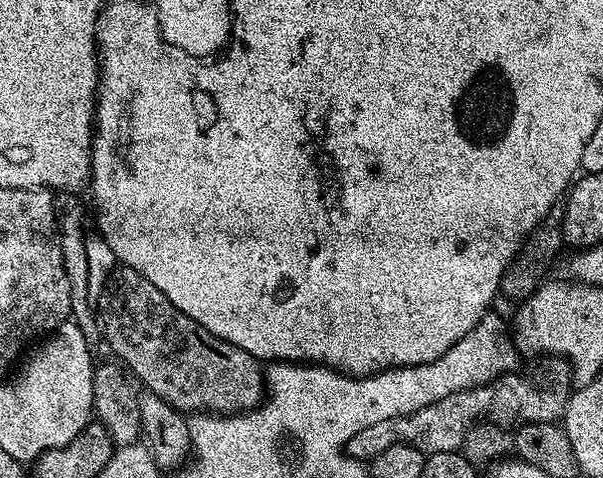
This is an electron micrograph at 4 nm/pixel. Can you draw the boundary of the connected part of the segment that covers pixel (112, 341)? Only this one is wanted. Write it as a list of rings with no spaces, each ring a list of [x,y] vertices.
[[[119,266],[117,270],[111,273],[110,280],[103,285],[98,303],[96,299],[100,331],[104,339],[106,335],[107,345],[119,355],[117,358],[121,366],[139,384],[142,382],[149,394],[160,397],[176,411],[211,415],[236,415],[252,411],[263,402],[266,390],[264,367],[252,357],[252,353],[244,353],[244,349],[216,337],[195,319],[180,313],[180,309],[176,309],[176,305],[172,305],[172,301],[168,301],[168,297],[164,297],[156,285],[152,285],[152,281],[136,273],[136,269]]]

